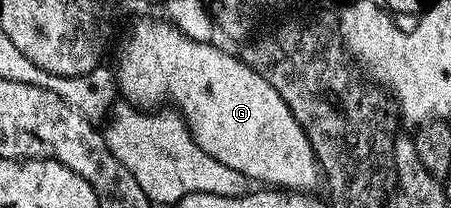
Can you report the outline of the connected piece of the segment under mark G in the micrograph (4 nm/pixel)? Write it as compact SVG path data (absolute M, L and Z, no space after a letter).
M142 18L136 21L124 40L119 44L114 64L112 63L112 71L119 93L133 106L138 106L141 109L153 109L164 103L173 104L173 107L184 118L184 123L188 125L188 130L192 133L192 138L198 144L198 148L202 148L202 152L206 152L206 156L214 156L214 160L218 160L218 164L226 164L226 168L234 168L234 172L240 174L241 179L257 178L260 181L257 183L263 184L265 187L283 188L289 192L315 191L317 189L315 186L321 185L322 171L316 161L316 154L312 151L312 145L306 136L306 132L302 132L298 120L294 120L286 100L282 100L282 96L278 96L278 92L274 92L274 88L270 88L270 84L266 80L262 80L262 76L258 76L258 72L254 72L254 68L247 66L243 57L236 55L235 58L234 55L227 54L224 50L219 50L216 44L212 42L194 40L177 29L173 23L165 19L162 20Z

